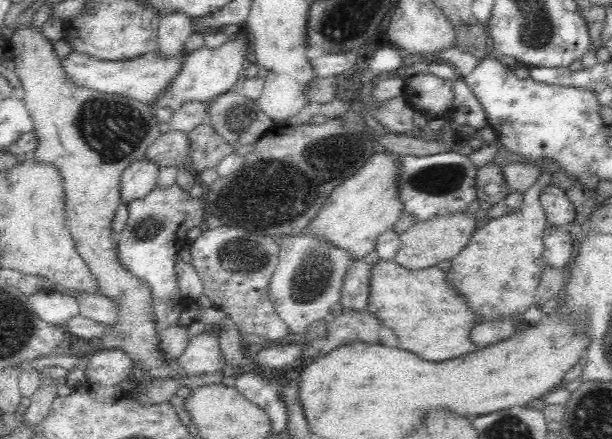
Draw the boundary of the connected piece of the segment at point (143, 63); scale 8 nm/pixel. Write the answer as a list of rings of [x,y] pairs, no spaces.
[[[156,49],[155,52],[145,53],[137,58],[123,61],[105,61],[94,59],[79,51],[69,51],[60,60],[60,64],[67,80],[77,87],[108,95],[119,95],[126,99],[135,99],[148,105],[149,102],[156,100],[157,95],[161,95],[165,91],[165,87],[171,83],[171,79],[181,69],[180,63],[185,57],[187,57],[187,52],[183,49],[177,58],[165,60],[159,54],[159,50]]]

